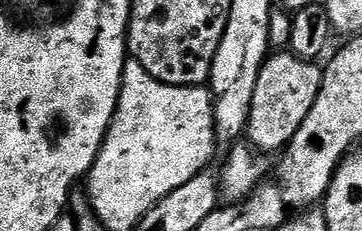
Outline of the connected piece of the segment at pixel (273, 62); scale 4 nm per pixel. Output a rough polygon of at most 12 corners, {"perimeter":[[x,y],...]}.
{"perimeter":[[269,54],[246,132],[257,152],[283,152],[318,97],[319,62]]}

